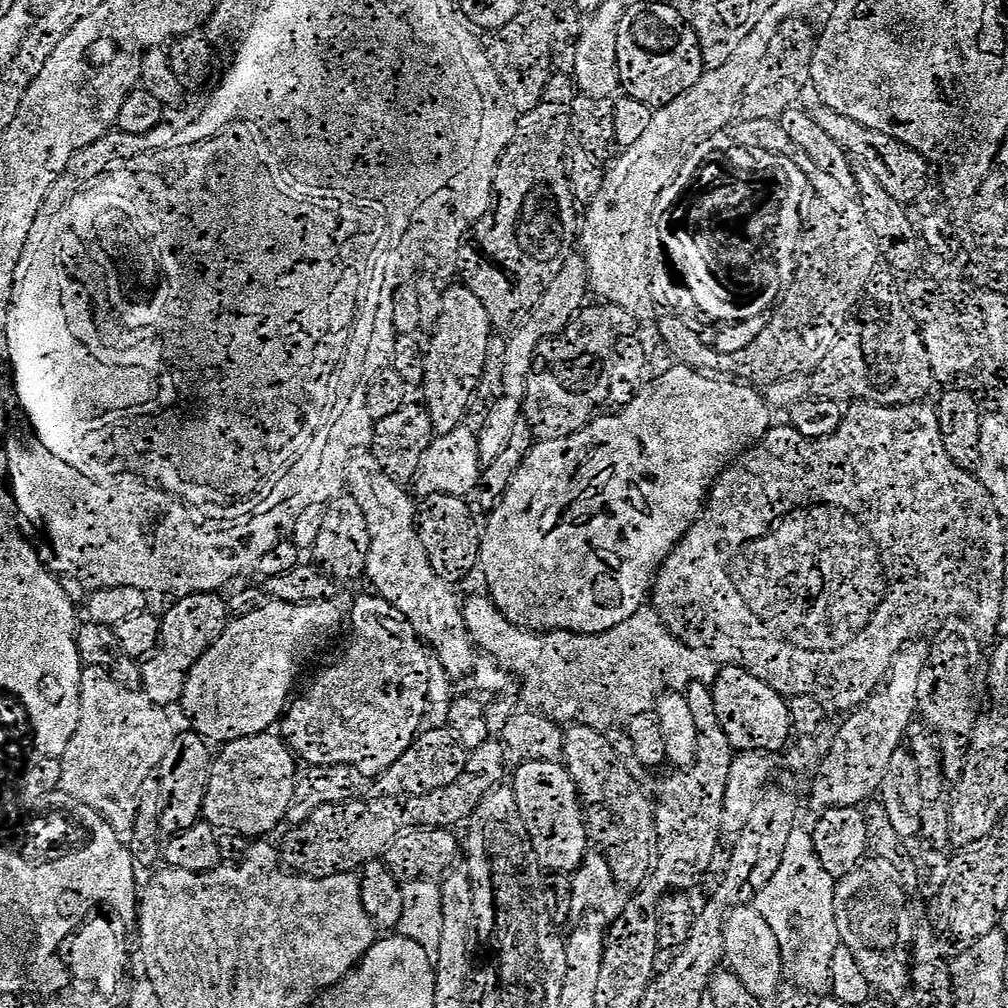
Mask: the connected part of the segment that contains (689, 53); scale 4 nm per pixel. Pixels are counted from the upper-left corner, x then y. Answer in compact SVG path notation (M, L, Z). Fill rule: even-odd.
M629 3L618 26L618 70L621 89L630 98L649 106L674 102L706 71L695 27L668 4Z

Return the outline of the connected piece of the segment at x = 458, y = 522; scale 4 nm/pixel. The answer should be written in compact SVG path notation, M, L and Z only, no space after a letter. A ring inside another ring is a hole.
M426 496L419 501L416 513L416 527L430 566L438 578L447 580L452 586L456 586L459 580L466 579L471 574L472 567L477 567L480 558L482 532L479 527L476 529L476 520L472 517L473 505L468 503L463 496Z

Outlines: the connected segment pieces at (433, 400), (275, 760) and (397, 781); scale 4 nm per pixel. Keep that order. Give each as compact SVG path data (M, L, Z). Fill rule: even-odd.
M467 286L452 288L440 297L442 314L438 326L431 333L428 357L424 360L424 400L436 436L450 434L450 430L465 423L464 415L472 404L472 395L484 376L488 364L488 339L494 336L486 306Z
M276 734L230 740L221 748L224 749L213 759L208 777L208 793L204 799L207 819L217 825L232 823L244 836L267 837L264 836L267 832L285 823L285 811L294 794L298 773L297 757Z
M441 726L433 732L421 731L408 749L389 769L376 777L371 795L378 796L421 796L427 792L438 790L442 786L450 786L464 769L466 751L456 740L453 732Z

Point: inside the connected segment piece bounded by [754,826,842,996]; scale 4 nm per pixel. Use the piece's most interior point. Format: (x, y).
(798, 903)

